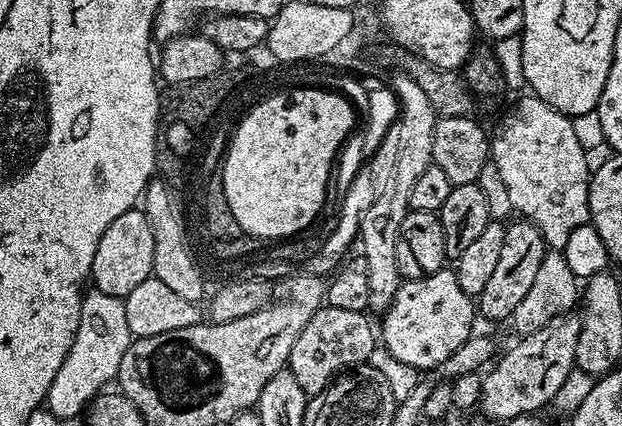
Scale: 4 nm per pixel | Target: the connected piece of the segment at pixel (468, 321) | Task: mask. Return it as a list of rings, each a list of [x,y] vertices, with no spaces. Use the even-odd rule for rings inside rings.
[[[445,267],[429,277],[413,281],[401,280],[394,299],[389,303],[387,309],[383,310],[382,317],[384,317],[382,345],[388,349],[390,355],[419,371],[425,371],[425,369],[436,371],[440,364],[446,362],[446,359],[449,359],[458,347],[473,336],[472,324],[478,321],[478,312],[473,298],[469,297],[466,291],[462,291],[462,287],[458,287],[455,272],[451,268]]]

